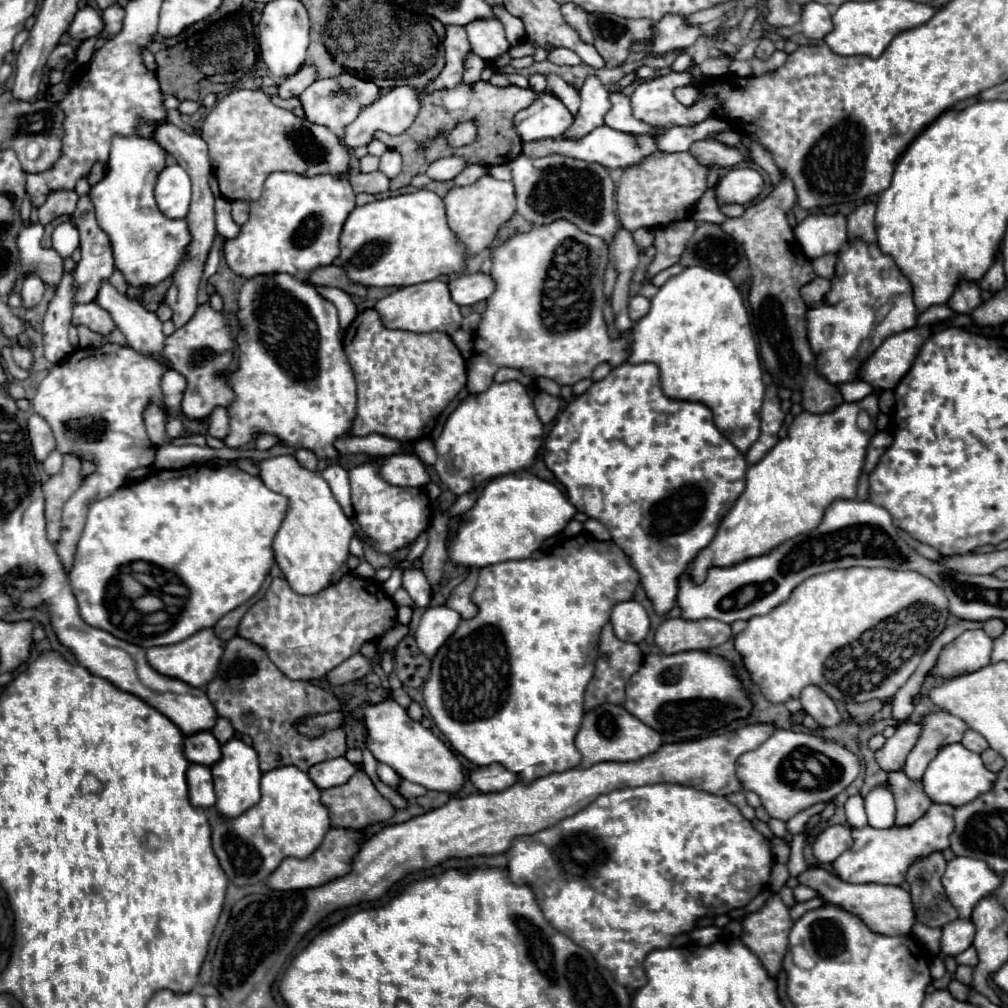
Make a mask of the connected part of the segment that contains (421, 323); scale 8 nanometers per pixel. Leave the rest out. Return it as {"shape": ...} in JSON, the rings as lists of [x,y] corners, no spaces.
{"shape":[[[441,280],[399,288],[397,292],[381,298],[375,304],[375,310],[379,312],[385,328],[409,330],[409,332],[445,332],[449,336],[461,326],[461,318],[463,318],[459,306],[451,300],[447,284]]]}

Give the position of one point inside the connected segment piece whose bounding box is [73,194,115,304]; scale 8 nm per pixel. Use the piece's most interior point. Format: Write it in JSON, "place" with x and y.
{"place":[96,264]}

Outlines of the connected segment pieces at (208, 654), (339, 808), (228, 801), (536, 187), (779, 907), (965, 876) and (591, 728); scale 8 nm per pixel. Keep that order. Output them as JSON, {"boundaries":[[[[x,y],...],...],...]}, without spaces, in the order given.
{"boundaries":[[[[205,628],[205,630],[199,630],[197,634],[189,636],[187,640],[177,642],[177,644],[149,648],[147,650],[147,662],[163,676],[177,678],[177,680],[181,680],[193,688],[205,688],[217,672],[217,666],[219,666],[221,654],[223,654],[223,646],[225,646],[225,642],[221,642],[211,628]]],[[[357,770],[349,782],[329,788],[329,790],[321,790],[321,802],[323,806],[327,806],[329,810],[329,818],[331,818],[331,826],[333,828],[345,828],[345,830],[365,830],[371,824],[379,824],[385,822],[389,818],[393,818],[395,808],[391,806],[391,802],[379,794],[379,790],[373,786],[371,778],[363,772]]],[[[231,738],[229,742],[221,744],[221,758],[215,764],[211,764],[211,774],[213,774],[215,794],[217,794],[215,810],[221,816],[225,816],[225,818],[237,818],[247,808],[251,808],[251,806],[255,806],[259,802],[259,778],[261,778],[261,770],[259,770],[257,752],[251,746],[247,746],[243,740]]],[[[517,156],[509,162],[517,198],[517,212],[531,224],[547,224],[557,218],[567,218],[577,224],[583,232],[611,240],[619,228],[615,216],[615,184],[601,164],[589,164],[577,158],[567,156],[545,156],[545,158],[527,158]]],[[[773,894],[759,912],[749,914],[743,920],[741,940],[759,956],[771,978],[777,978],[781,970],[791,926],[793,920],[789,916],[789,908],[783,904],[779,894]]],[[[959,856],[947,862],[947,870],[941,882],[947,898],[957,908],[959,918],[969,918],[973,906],[983,896],[993,894],[993,890],[1001,884],[1001,878],[989,870],[983,860]]],[[[609,702],[597,706],[597,710],[585,712],[581,730],[575,736],[575,746],[583,756],[583,760],[581,760],[583,768],[589,768],[597,762],[607,762],[607,760],[613,760],[613,762],[639,760],[639,758],[655,752],[661,744],[663,744],[663,740],[653,728],[645,726],[639,718],[629,714],[623,706],[609,704]]]]}

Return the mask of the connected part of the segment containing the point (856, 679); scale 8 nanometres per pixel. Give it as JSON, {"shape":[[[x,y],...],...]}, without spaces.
{"shape":[[[853,566],[849,570],[831,570],[829,574],[817,574],[813,578],[807,578],[805,582],[801,582],[793,590],[793,594],[789,596],[787,602],[783,602],[781,606],[777,606],[775,610],[771,610],[765,616],[751,618],[747,628],[735,636],[735,648],[741,652],[745,668],[751,672],[751,678],[761,684],[763,694],[771,702],[785,702],[787,698],[797,698],[799,692],[809,684],[817,684],[833,700],[839,700],[839,702],[853,702],[853,700],[855,702],[867,702],[873,698],[893,698],[895,692],[907,682],[907,678],[919,666],[923,652],[927,652],[927,648],[931,646],[931,640],[935,640],[945,630],[949,614],[951,612],[949,612],[949,602],[945,598],[945,592],[937,590],[937,586],[933,586],[933,582],[929,582],[929,578],[925,578],[923,574],[913,574],[913,570],[885,570],[885,568]]]}

